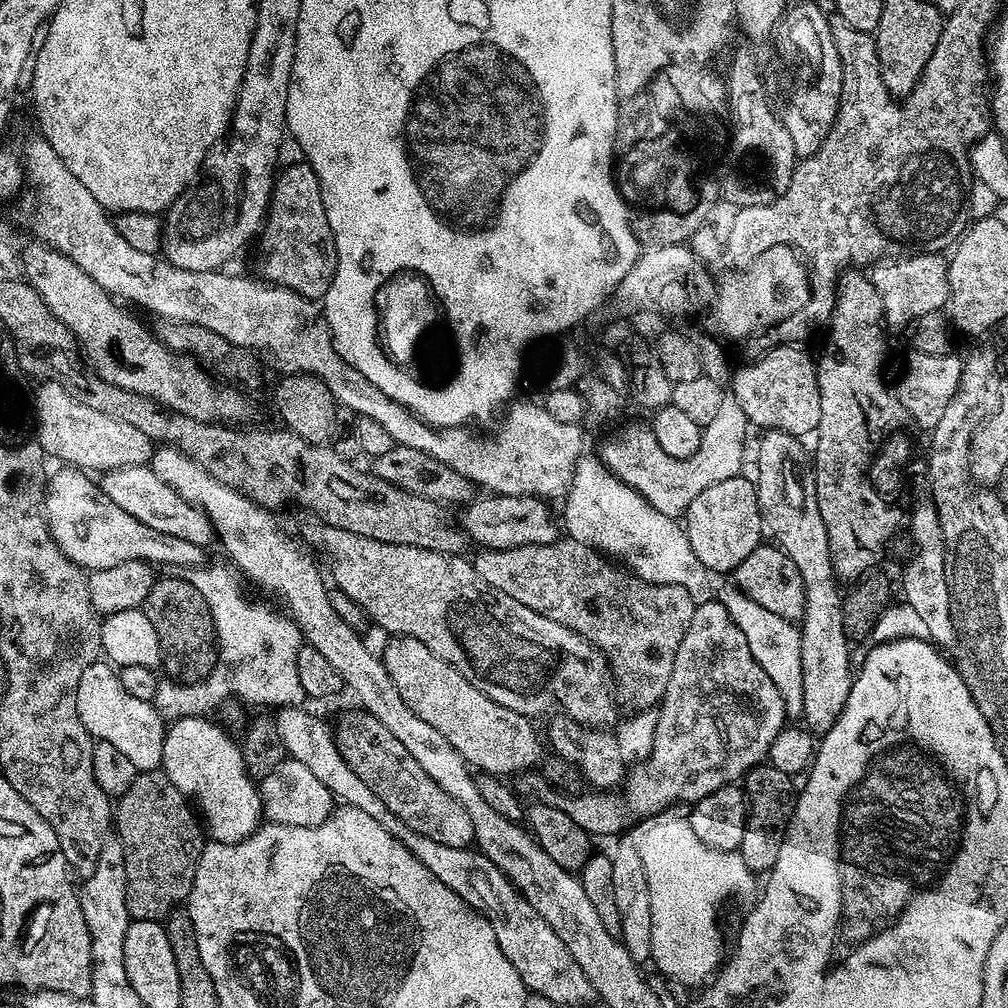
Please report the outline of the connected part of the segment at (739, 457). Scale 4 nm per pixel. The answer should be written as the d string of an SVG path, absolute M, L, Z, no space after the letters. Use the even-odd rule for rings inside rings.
M726 394L716 416L703 425L700 446L692 456L674 458L662 449L651 425L632 422L605 444L600 458L616 477L642 493L656 510L668 517L680 518L702 491L741 475L748 431L750 425L745 410L739 406L735 396Z

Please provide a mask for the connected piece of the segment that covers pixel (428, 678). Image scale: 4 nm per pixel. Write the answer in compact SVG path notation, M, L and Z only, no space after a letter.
M392 636L389 641L382 651L382 659L390 678L394 678L394 686L398 686L398 694L402 694L402 702L406 702L422 722L430 722L468 765L492 776L508 778L511 772L524 774L541 763L540 740L532 725L535 723L529 717L498 706L498 702L466 682L454 666L422 646L418 638Z

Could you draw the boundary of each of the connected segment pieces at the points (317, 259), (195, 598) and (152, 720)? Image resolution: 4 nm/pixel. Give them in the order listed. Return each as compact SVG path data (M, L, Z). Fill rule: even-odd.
M299 163L289 168L281 167L272 185L266 223L258 236L260 252L264 255L260 268L267 283L279 284L308 300L320 302L326 290L330 290L336 273L336 243L334 230L330 230L330 218L326 218L318 174L314 174L308 163Z
M176 576L159 577L150 588L146 602L141 605L158 634L163 675L179 684L198 684L217 671L215 660L215 615L210 600L190 581Z
M99 660L86 668L78 682L77 707L82 724L93 739L117 747L126 758L130 758L137 771L161 765L167 723L151 701L132 697L123 689L117 669L111 663Z

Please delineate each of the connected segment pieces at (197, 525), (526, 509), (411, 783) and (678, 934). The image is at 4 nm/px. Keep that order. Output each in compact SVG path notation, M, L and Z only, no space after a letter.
M134 465L105 472L99 477L98 485L115 506L120 506L127 514L133 515L138 522L145 523L152 530L172 534L183 541L201 546L208 546L208 543L214 540L214 529L207 514L186 498L180 497L172 486L152 472L151 467Z
M485 495L485 500L473 499L463 509L462 531L469 541L474 540L483 549L517 548L527 544L552 544L561 539L562 528L558 516L552 513L547 499L539 496Z
M363 710L355 711L342 717L340 725L335 725L334 728L336 746L350 770L354 770L354 774L358 774L358 778L362 778L362 782L366 782L366 786L370 786L370 790L374 790L374 794L378 794L378 798L386 802L389 812L402 818L402 822L406 822L406 826L410 826L418 834L434 838L434 842L442 842L442 846L469 847L474 841L474 826L470 822L470 814L466 814L463 806L454 802L454 798L450 798L450 794L446 794L446 790L442 790L438 782L434 782L434 778L430 778L430 774L422 770L422 766L418 766L416 759L410 755L410 750L406 750L406 746L402 746L402 742L398 742L398 738L394 738L394 734L390 734L390 730L386 730L382 722L378 722L378 718Z
M658 818L644 827L634 845L645 868L648 888L650 890L650 909L652 913L651 961L655 969L671 981L682 984L705 983L721 965L722 934L718 924L720 906L728 898L753 896L758 890L756 874L746 866L745 859L739 851L714 849L705 844L695 834L689 819Z

